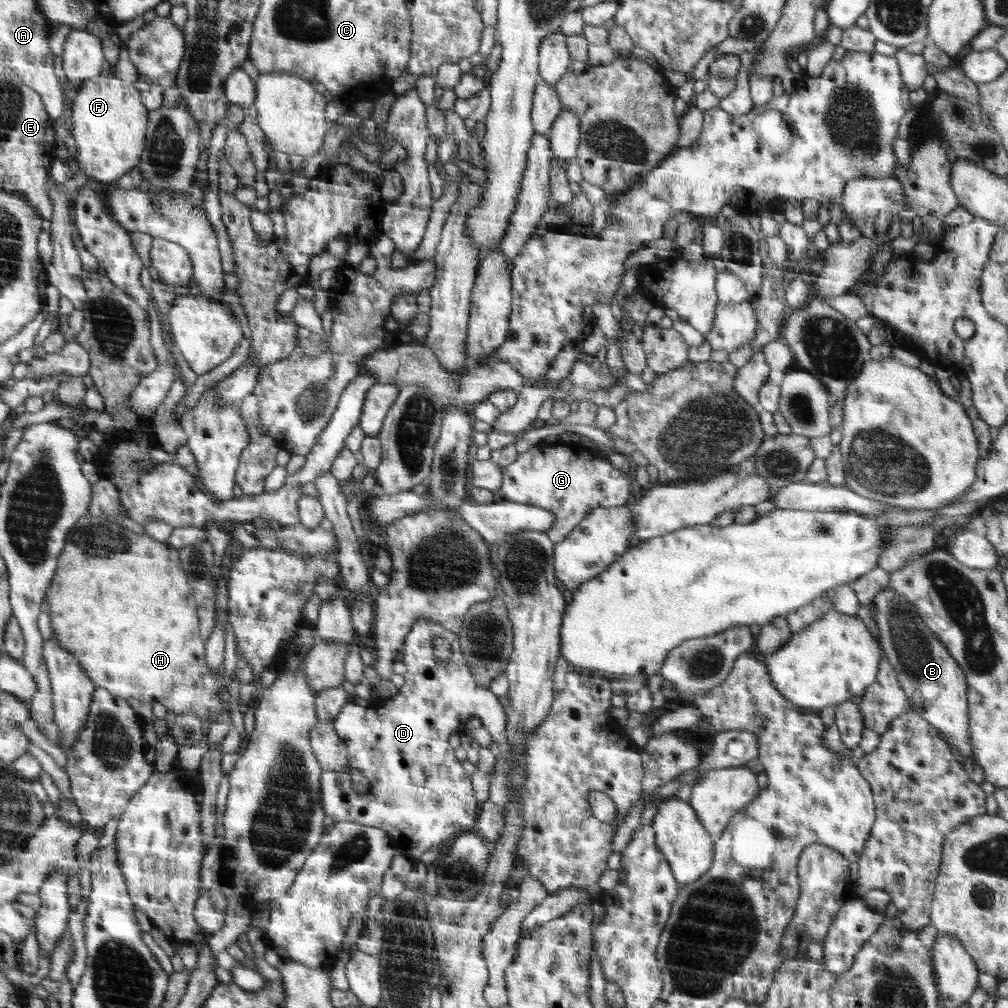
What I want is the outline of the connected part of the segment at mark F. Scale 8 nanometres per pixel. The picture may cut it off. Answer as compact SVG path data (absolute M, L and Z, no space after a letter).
M100 74L80 84L71 110L69 124L78 150L76 162L86 174L101 182L111 182L140 165L149 118L135 83L123 81L116 75Z

